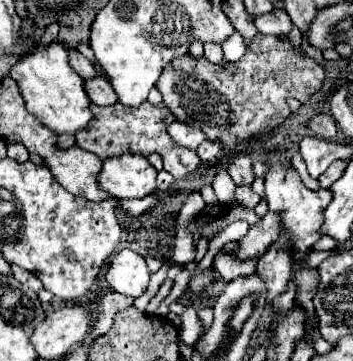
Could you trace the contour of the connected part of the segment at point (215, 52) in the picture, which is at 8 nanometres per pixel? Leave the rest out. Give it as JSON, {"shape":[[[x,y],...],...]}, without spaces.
{"shape":[[[213,43],[205,45],[205,55],[203,55],[203,57],[205,57],[209,63],[213,63],[213,65],[225,65],[225,63],[229,63],[229,61],[225,59],[221,47],[219,47],[219,45],[213,45]]]}

